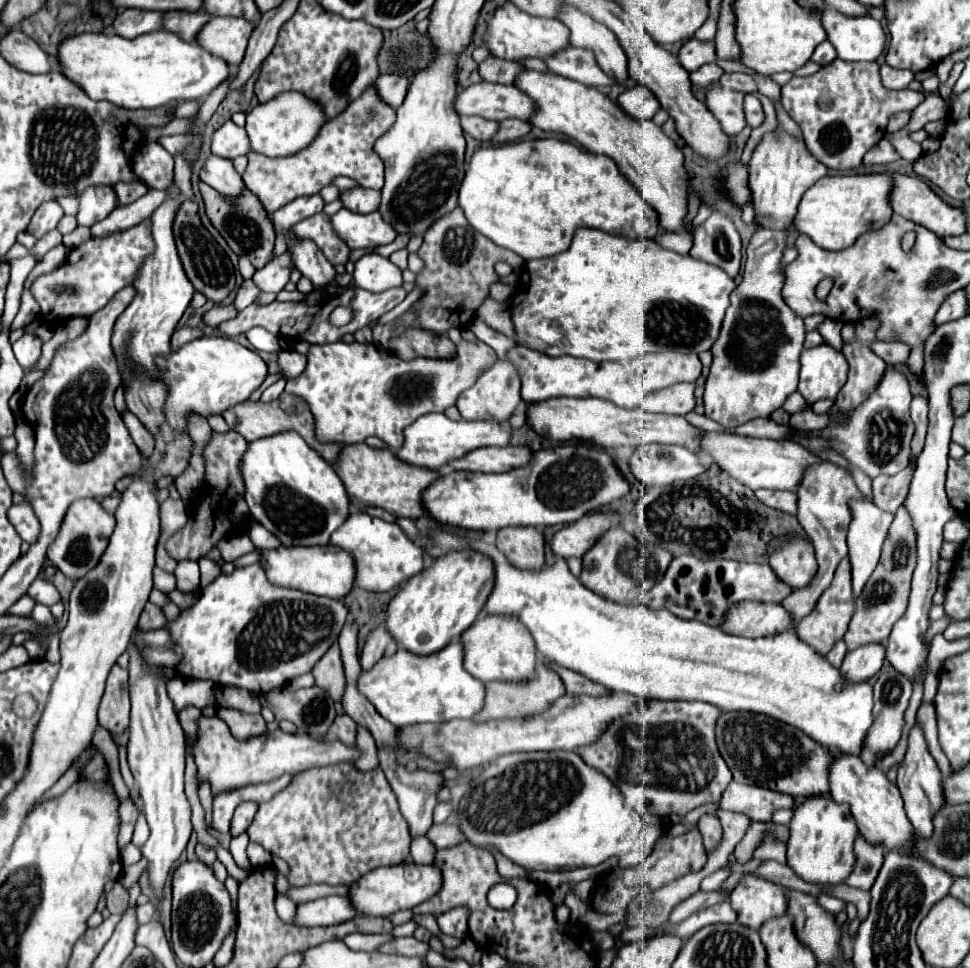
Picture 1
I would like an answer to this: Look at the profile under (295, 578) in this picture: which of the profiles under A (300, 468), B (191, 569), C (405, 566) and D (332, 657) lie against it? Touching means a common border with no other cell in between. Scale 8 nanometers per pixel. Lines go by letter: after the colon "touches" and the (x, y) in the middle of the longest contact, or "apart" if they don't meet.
A: touches (304, 546)
B: apart
C: touches (351, 555)
D: apart

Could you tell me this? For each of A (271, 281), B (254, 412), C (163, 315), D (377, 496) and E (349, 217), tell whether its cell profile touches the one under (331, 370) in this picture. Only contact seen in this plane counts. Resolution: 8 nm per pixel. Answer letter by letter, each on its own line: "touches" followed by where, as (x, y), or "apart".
A: apart
B: touches (314, 419)
C: apart
D: touches (355, 443)
E: apart

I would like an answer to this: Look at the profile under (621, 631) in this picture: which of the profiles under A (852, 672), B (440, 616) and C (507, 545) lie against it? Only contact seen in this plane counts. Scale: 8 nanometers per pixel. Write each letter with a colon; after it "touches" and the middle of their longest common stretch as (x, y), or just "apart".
A: touches (849, 681)
B: touches (487, 559)
C: touches (512, 561)

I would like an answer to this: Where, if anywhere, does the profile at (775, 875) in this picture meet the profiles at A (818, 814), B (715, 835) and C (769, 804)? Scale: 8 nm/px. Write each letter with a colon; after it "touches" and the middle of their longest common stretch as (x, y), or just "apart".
A: touches (801, 878)
B: apart
C: apart

